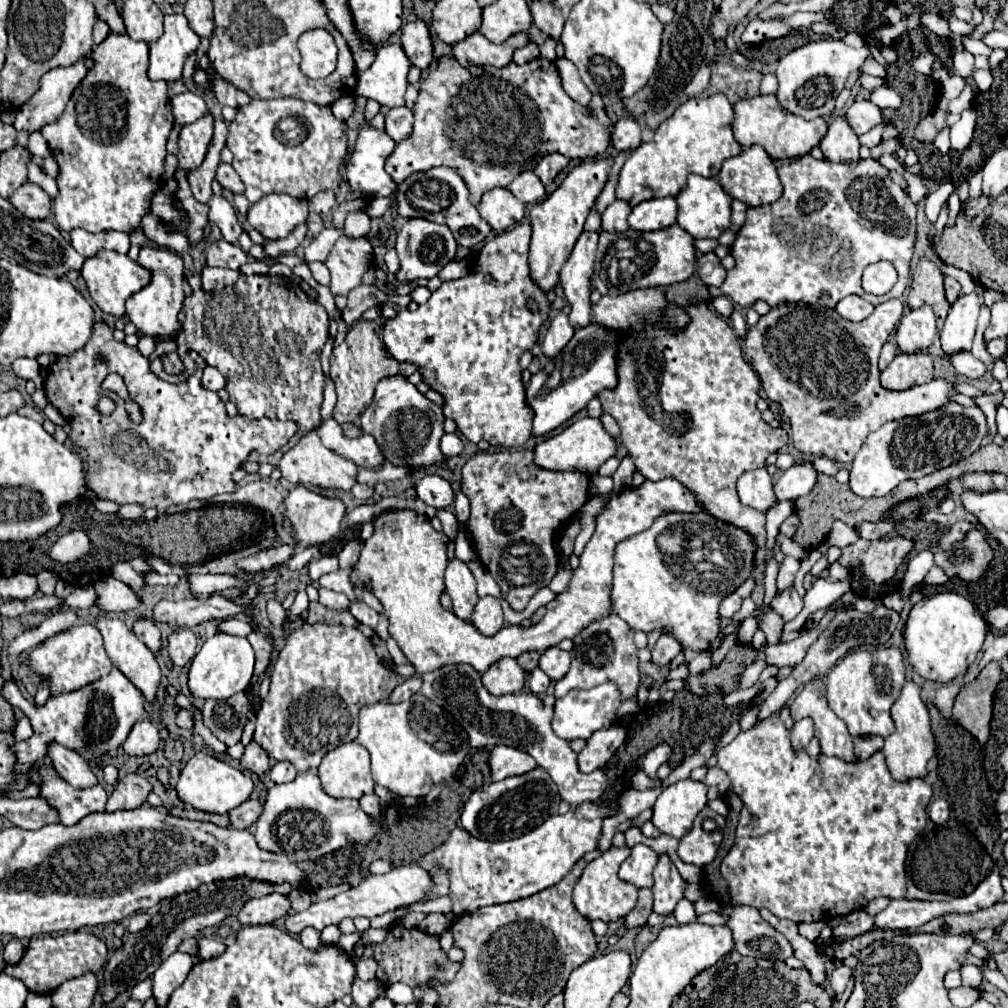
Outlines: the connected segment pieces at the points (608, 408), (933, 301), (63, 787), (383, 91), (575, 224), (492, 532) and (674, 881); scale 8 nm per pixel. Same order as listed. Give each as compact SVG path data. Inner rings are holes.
M639 288L639 290L631 290L631 292L625 292L621 296L603 296L595 306L593 306L593 322L603 326L605 330L611 330L611 332L617 332L619 334L619 342L617 342L617 378L619 378L619 384L615 388L607 388L599 394L599 400L601 400L601 406L605 412L609 412L619 428L621 428L621 444L629 450L629 456L633 458L637 470L647 478L647 480L663 480L663 478L675 478L675 480L681 480L681 484L685 484L685 488L689 488L689 492L693 492L693 496L699 500L701 504L701 510L703 512L709 512L713 518L721 520L721 522L727 522L727 524L733 524L737 528L741 528L743 532L747 532L753 540L753 546L755 546L755 552L753 552L753 562L755 566L761 566L765 564L765 558L767 558L767 532L765 532L765 514L763 512L757 512L749 506L743 506L739 502L739 496L737 496L737 490L735 490L735 482L737 478L745 472L745 470L755 470L755 468L761 468L765 466L765 460L769 454L773 452L779 452L783 448L787 448L787 432L785 430L773 430L769 424L763 422L761 418L761 412L755 408L755 402L759 400L759 376L755 374L755 370L751 368L751 364L747 364L743 360L743 352L741 352L741 344L739 344L739 338L735 334L735 330L731 328L731 324L727 324L719 314L711 312L709 304L705 300L693 300L693 304L681 304L681 308L685 310L685 314L689 316L689 322L685 326L675 326L675 332L671 332L671 320L665 316L665 310L669 306L669 300L667 300L667 294L665 290L661 288Z
M927 258L919 260L909 292L909 308L921 308L923 304L929 304L933 308L937 316L937 326L943 328L951 304L945 298L943 274L939 270L939 264Z
M35 764L27 774L29 784L39 786L39 796L53 804L59 814L59 824L73 826L93 812L103 812L107 794L101 784L93 788L73 788L47 764Z
M385 42L377 52L375 62L365 72L359 74L355 94L373 98L389 108L405 106L409 70L411 70L411 62L405 56L401 44Z
M599 158L593 162L583 162L579 166L575 166L565 180L561 182L561 186L543 202L537 202L531 210L529 210L529 218L531 218L531 228L533 228L533 236L531 236L531 250L529 250L529 266L531 266L531 278L539 284L541 290L549 292L557 280L559 280L559 270L563 268L565 260L569 258L577 236L581 236L583 232L583 224L593 208L595 198L601 194L601 190L605 188L609 174L611 174L611 166L613 160L611 158Z
M515 450L515 452L483 452L463 466L463 480L461 480L461 492L471 502L471 518L469 528L473 536L477 536L477 550L481 554L483 564L487 564L487 570L491 576L499 582L507 602L513 610L521 612L531 596L547 586L551 578L555 576L559 568L559 556L555 552L555 540L557 532L563 526L565 520L573 518L573 514L579 512L579 508L589 498L589 476L583 472L553 472L539 468L533 462L533 450Z
M659 856L659 862L653 872L653 912L661 916L671 916L677 902L683 898L685 880L679 876L677 868L669 860L669 856Z

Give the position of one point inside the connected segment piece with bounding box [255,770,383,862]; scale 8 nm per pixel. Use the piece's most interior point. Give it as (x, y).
(300, 819)

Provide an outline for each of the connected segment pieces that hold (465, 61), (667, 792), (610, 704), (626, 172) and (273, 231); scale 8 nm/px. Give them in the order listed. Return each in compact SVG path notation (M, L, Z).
M475 32L467 36L463 42L453 46L453 56L461 66L495 66L503 68L511 62L513 52L517 48L525 48L531 42L531 36L527 32L513 34L501 44L489 42L481 32Z
M681 780L667 786L653 806L651 822L661 834L681 840L693 826L695 816L707 804L707 786L703 782Z
M611 680L605 684L599 684L589 690L571 690L563 698L557 698L555 702L555 718L553 718L553 730L563 740L571 742L577 738L587 740L593 732L611 728L619 724L619 706L621 706L621 692L617 692L617 684Z
M723 94L687 100L655 130L651 142L643 142L627 158L625 166L619 172L615 196L631 206L637 206L651 198L677 196L677 192L685 188L689 174L715 178L723 162L741 152L741 146L733 138L731 120L733 106Z
M273 192L251 204L247 212L247 222L267 240L277 240L285 238L297 224L305 222L307 214L307 200Z

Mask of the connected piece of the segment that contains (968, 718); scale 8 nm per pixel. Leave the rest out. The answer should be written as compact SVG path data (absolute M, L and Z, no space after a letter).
M997 662L987 664L973 682L961 688L953 704L953 720L959 722L971 736L979 738L979 744L985 744L989 738L993 692L999 680L1001 670Z

